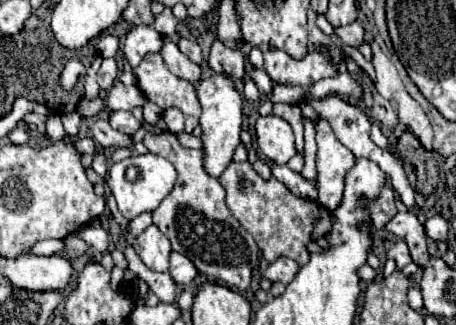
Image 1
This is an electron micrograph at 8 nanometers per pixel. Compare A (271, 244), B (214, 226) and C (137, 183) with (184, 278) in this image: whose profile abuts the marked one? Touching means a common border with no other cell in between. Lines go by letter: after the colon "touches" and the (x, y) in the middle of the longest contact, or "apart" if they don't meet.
A: apart
B: touches (187, 258)
C: apart

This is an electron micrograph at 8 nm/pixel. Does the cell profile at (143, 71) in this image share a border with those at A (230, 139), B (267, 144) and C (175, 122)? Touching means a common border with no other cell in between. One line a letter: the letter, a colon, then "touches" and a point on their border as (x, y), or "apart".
A: touches (199, 103)
B: apart
C: touches (181, 112)

